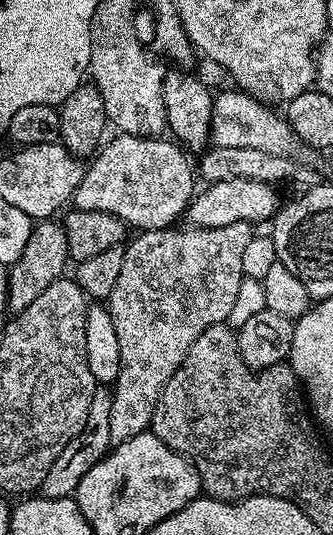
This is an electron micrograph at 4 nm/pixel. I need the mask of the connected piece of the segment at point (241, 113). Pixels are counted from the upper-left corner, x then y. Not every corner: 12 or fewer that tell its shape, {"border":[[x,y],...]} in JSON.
{"border":[[263,100],[212,101],[211,143],[295,157],[302,145]]}

